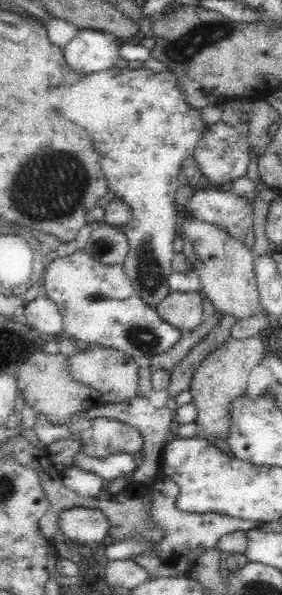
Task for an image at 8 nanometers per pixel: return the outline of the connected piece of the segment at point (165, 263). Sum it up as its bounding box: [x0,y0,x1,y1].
[62,65,208,309]

